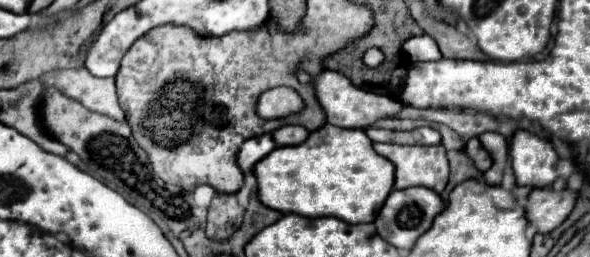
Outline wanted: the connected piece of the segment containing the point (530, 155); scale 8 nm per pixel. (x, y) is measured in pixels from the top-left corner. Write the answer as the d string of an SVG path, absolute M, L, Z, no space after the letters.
M517 130L511 140L511 168L517 186L547 188L559 177L573 174L573 160L561 159L553 144L545 138Z

